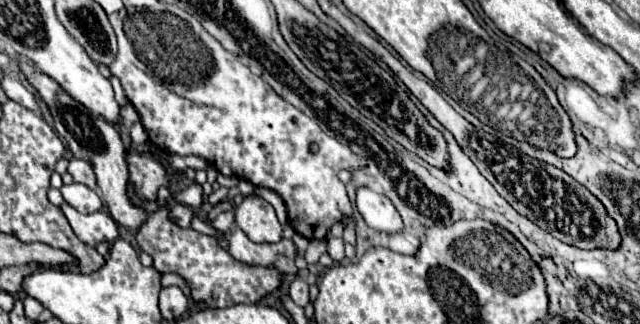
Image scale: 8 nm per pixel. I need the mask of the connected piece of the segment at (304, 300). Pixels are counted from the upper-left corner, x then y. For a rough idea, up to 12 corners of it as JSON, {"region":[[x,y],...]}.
{"region":[[293,280],[289,296],[297,306],[309,304],[309,284]]}

